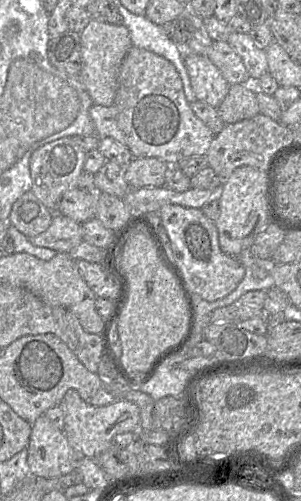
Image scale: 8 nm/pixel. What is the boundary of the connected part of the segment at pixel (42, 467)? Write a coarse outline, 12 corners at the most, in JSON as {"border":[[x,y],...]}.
{"border":[[44,414],[27,445],[30,474],[54,478],[71,472],[79,456],[64,431]]}

